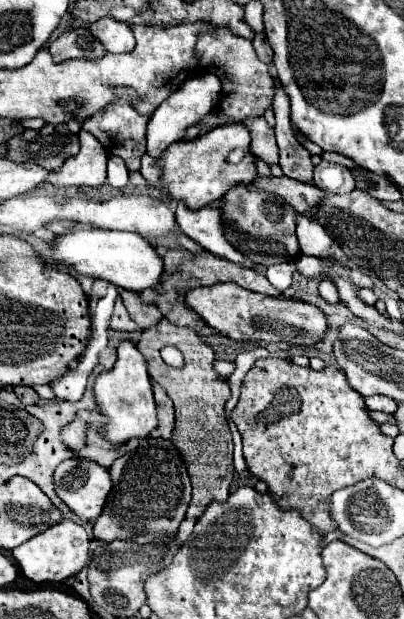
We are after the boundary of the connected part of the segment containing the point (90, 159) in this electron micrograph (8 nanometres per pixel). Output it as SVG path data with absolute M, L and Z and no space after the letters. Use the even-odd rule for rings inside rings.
M80 130L80 150L74 158L62 164L60 170L50 174L54 186L90 186L98 188L106 184L106 162L108 154L104 146L90 134Z

